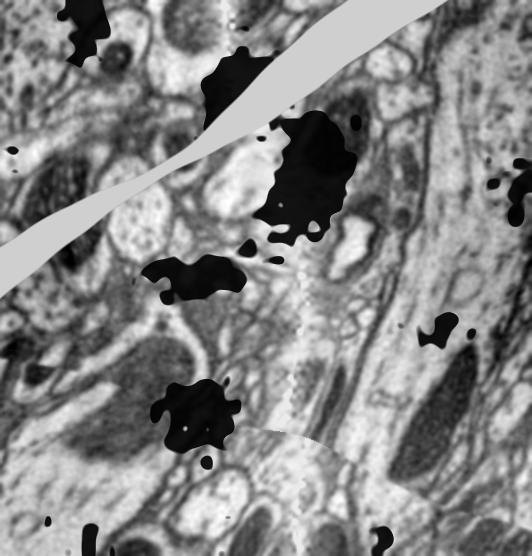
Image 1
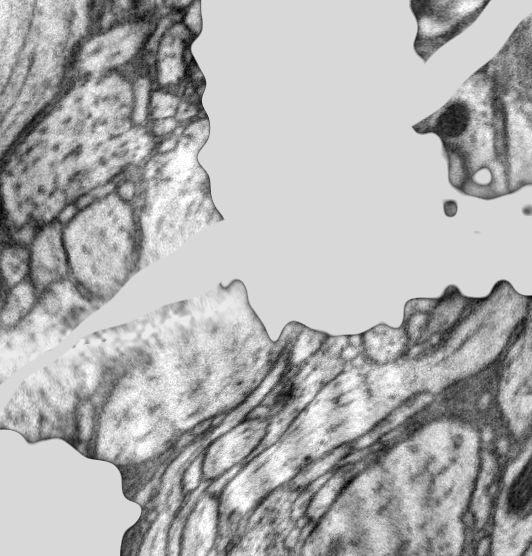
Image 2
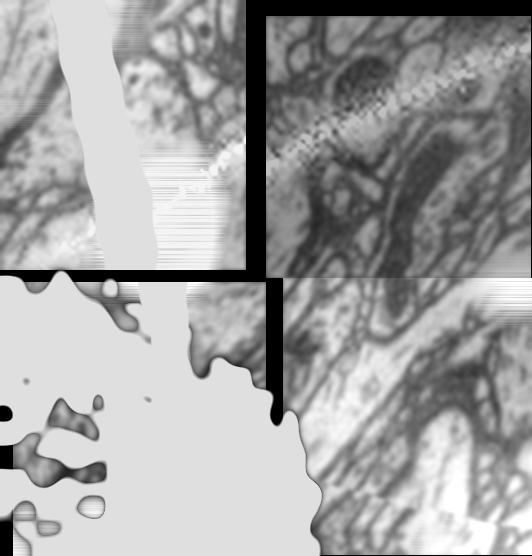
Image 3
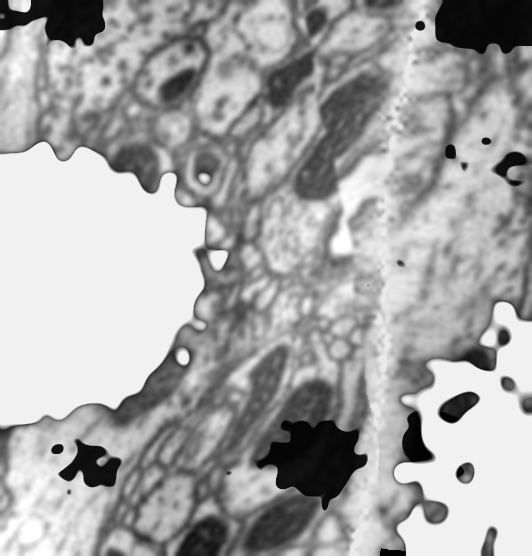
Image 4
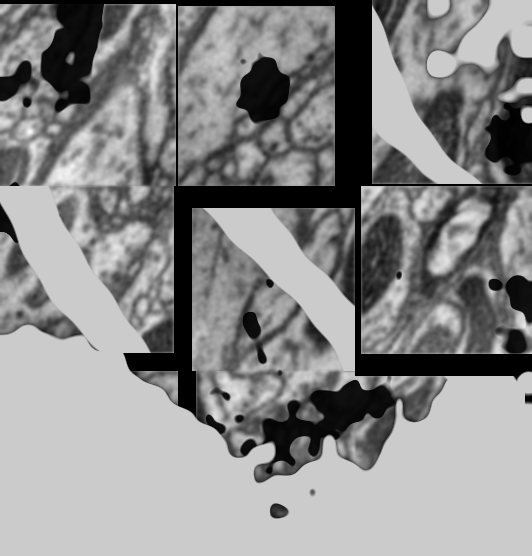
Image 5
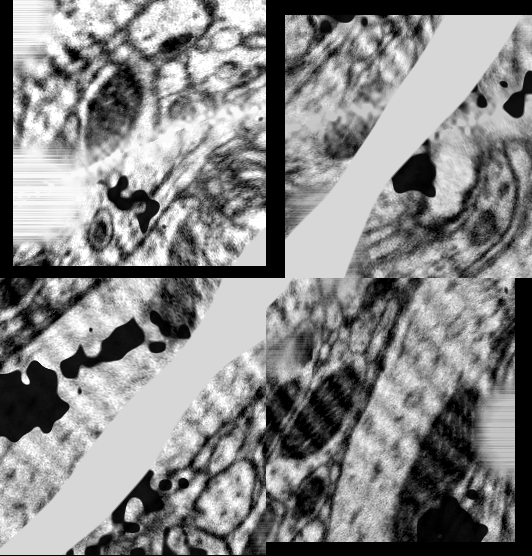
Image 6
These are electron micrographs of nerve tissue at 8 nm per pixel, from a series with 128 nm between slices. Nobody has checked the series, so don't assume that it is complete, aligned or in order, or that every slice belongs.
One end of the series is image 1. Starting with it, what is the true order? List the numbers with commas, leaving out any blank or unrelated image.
1, 4, 6, 5, 2, 3

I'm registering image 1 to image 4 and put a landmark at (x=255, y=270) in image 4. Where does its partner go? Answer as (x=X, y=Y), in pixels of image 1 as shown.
(x=260, y=266)

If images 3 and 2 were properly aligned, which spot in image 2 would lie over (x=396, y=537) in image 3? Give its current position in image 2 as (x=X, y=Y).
(x=344, y=510)

